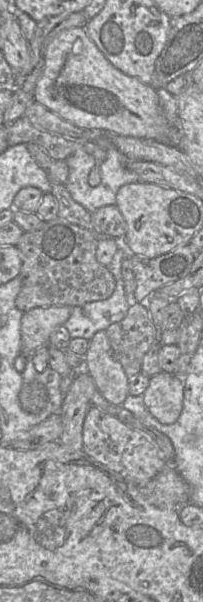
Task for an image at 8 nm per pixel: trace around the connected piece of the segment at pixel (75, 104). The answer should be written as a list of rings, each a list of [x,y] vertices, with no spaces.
[[[84,27],[59,32],[46,46],[43,61],[42,74],[35,87],[33,100],[62,119],[82,129],[103,130],[120,136],[151,139],[180,147],[180,132],[165,117],[157,90],[116,68],[90,39]]]

